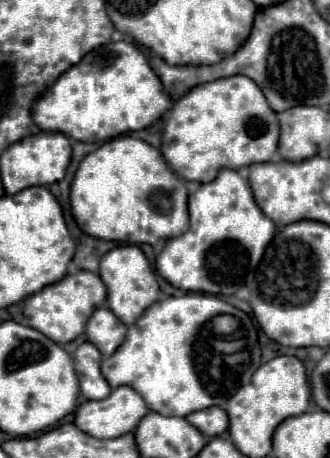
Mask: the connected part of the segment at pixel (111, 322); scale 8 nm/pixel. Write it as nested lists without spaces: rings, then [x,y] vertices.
[[[99,307],[87,321],[85,335],[103,355],[111,355],[123,343],[125,331],[127,327],[111,313],[111,309]]]

